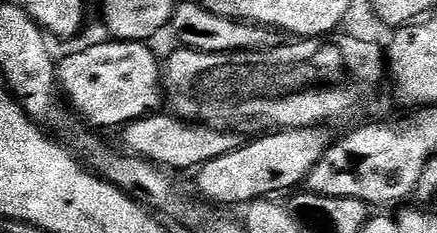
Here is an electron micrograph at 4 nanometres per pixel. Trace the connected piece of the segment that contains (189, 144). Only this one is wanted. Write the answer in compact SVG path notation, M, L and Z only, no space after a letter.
M167 112L138 118L136 122L130 123L122 134L128 155L154 162L156 166L164 167L172 172L191 169L194 171L204 166L206 162L212 162L233 152L241 145L238 133L216 130L214 126L185 122L182 118L174 117Z

